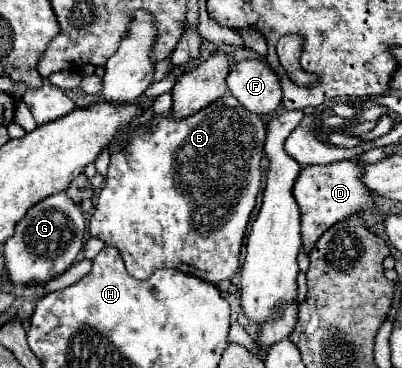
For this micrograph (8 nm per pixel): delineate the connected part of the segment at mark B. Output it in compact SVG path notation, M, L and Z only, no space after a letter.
M224 95L222 99L214 101L210 107L206 107L206 109L202 109L202 111L198 111L198 113L194 113L194 115L182 119L182 121L174 121L172 117L162 117L158 121L158 125L154 125L154 121L152 121L148 127L144 127L140 131L134 131L130 135L128 145L122 145L120 151L112 155L110 167L108 167L108 179L106 179L106 183L104 183L100 195L98 195L98 205L96 205L94 215L90 219L90 227L88 227L90 235L96 237L96 239L102 239L110 247L116 247L122 253L122 259L126 263L128 273L136 279L148 279L156 269L162 269L162 267L172 267L172 269L178 269L182 273L200 277L200 279L210 281L210 283L232 279L232 275L238 269L244 231L246 231L250 213L254 209L256 195L262 187L260 161L264 157L264 141L266 141L266 125L262 123L262 119L256 113L250 113L248 109L244 109L238 103L238 99L232 97L232 95Z

